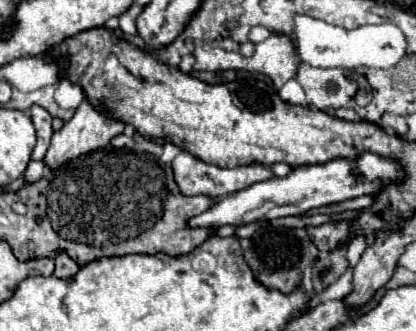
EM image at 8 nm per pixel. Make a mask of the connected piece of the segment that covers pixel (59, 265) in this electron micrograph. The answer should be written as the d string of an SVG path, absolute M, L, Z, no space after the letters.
M57 254L57 258L55 258L55 276L57 278L75 276L77 270L79 270L79 266L67 254Z

